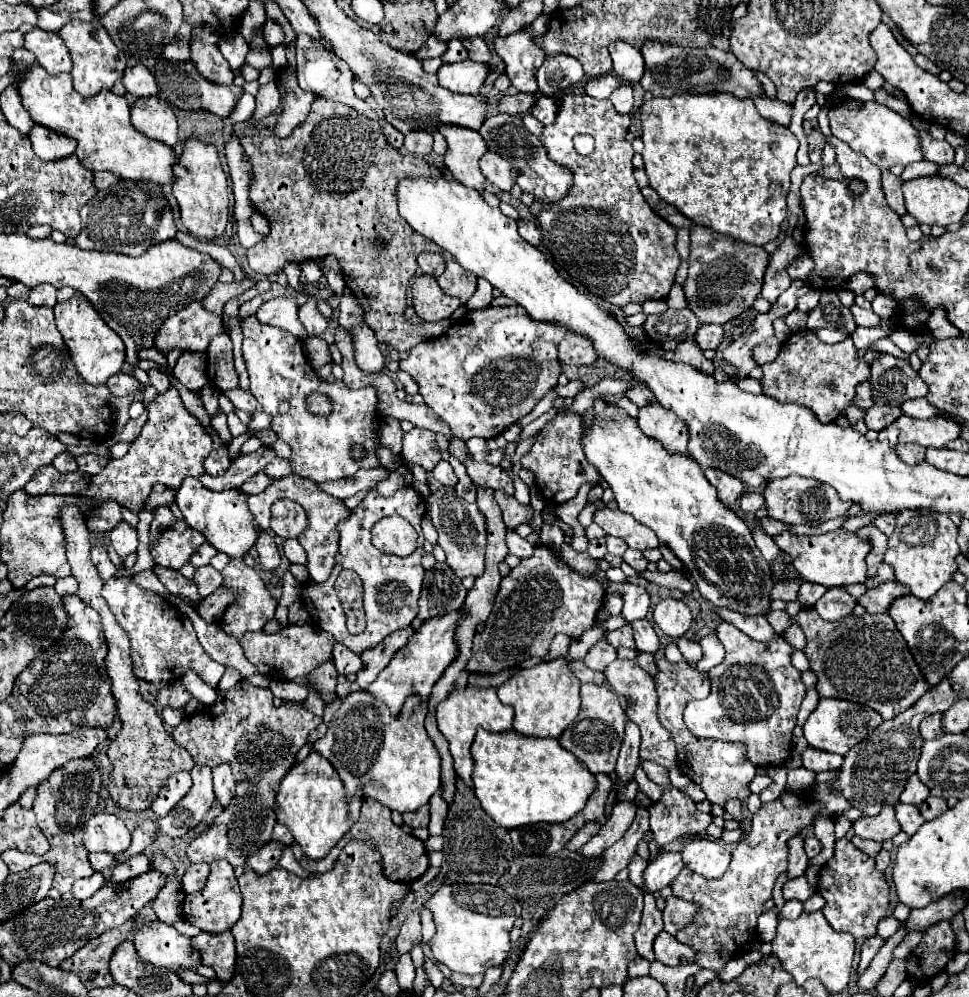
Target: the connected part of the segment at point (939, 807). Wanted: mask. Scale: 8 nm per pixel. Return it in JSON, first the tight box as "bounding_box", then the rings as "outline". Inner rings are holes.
{"bounding_box":[919,796,947,820],"outline":[[[929,796],[921,806],[919,806],[921,814],[925,820],[933,820],[937,816],[941,816],[947,810],[947,802],[945,798],[937,798],[937,796]]]}

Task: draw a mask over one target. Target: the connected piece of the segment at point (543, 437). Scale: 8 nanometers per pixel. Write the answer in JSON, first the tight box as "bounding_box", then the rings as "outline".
{"bounding_box":[521,410,599,504],"outline":[[[567,410],[567,412],[557,414],[551,422],[547,422],[535,436],[531,450],[523,454],[521,468],[535,474],[537,486],[547,502],[563,504],[563,502],[575,498],[575,494],[583,482],[597,482],[599,474],[585,458],[585,452],[581,446],[581,436],[583,436],[581,416],[575,414],[573,410]]]}

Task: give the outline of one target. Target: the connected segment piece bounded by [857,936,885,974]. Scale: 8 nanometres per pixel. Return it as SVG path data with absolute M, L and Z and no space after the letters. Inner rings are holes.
M879 936L867 938L867 940L861 944L861 960L859 960L859 966L857 966L857 974L863 974L863 970L871 964L873 956L877 954L877 950L879 950L883 944L885 944L885 942L883 942Z

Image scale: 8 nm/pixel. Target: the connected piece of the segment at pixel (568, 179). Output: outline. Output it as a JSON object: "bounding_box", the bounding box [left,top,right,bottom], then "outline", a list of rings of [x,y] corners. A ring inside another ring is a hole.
{"bounding_box":[479,114,573,204],"outline":[[[507,114],[487,116],[483,120],[483,128],[479,130],[479,134],[487,142],[487,148],[495,150],[497,154],[501,154],[507,162],[511,162],[517,168],[519,172],[517,184],[521,186],[523,192],[529,192],[535,198],[541,198],[543,202],[549,204],[549,202],[557,202],[559,198],[563,198],[563,194],[567,194],[567,190],[571,188],[571,182],[573,182],[571,172],[547,158],[547,150],[543,148],[541,140],[525,130],[521,116],[507,116]]]}

